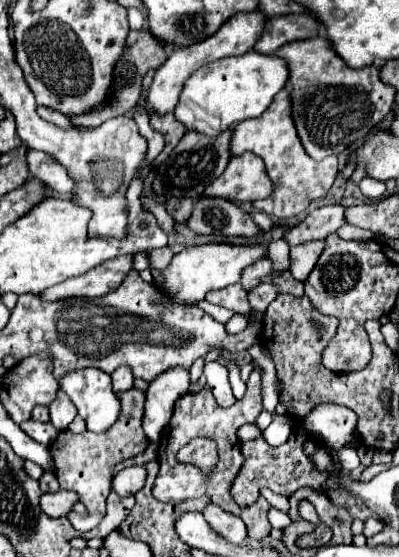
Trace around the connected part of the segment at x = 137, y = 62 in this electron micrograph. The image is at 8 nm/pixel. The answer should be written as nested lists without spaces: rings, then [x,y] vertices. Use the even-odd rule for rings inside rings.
[[[139,29],[139,31],[131,31],[129,33],[129,49],[127,53],[117,61],[117,67],[115,67],[115,99],[109,107],[103,107],[101,111],[91,111],[91,113],[85,113],[85,115],[79,115],[79,117],[71,117],[73,125],[75,127],[81,127],[81,129],[89,129],[89,127],[99,127],[103,121],[111,119],[111,117],[117,117],[117,115],[123,115],[127,111],[131,111],[137,101],[139,101],[139,95],[141,95],[141,81],[145,77],[145,73],[149,69],[159,69],[165,59],[167,59],[167,49],[169,45],[163,45],[157,37],[153,37],[153,33],[149,33],[149,29]]]

